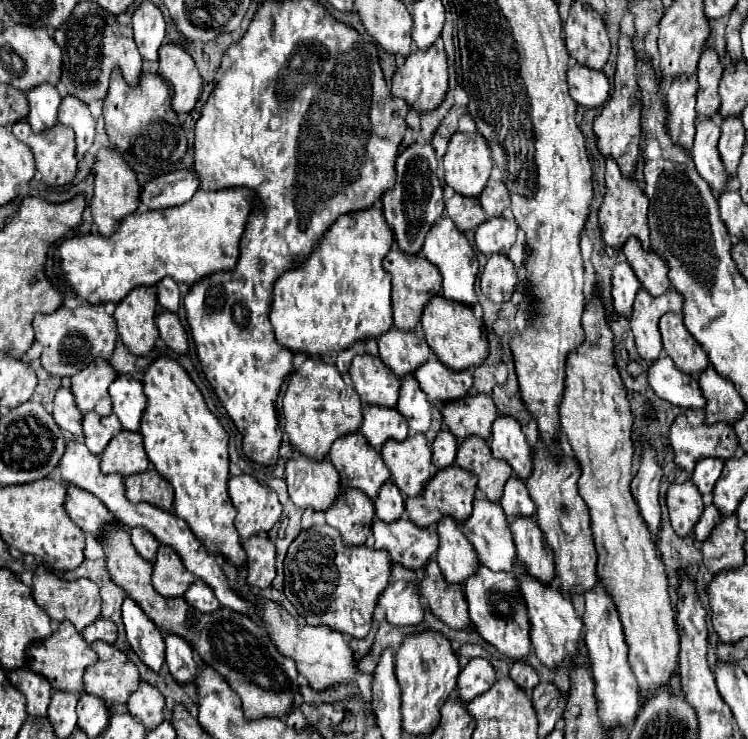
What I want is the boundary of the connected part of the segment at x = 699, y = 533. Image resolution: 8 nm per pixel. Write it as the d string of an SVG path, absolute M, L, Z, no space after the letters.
M709 503L709 505L705 507L705 511L703 511L703 515L701 515L701 519L699 519L695 531L693 531L693 533L695 533L695 539L697 539L697 541L705 541L705 539L711 535L713 527L715 527L719 521L721 521L719 509L717 509L713 503Z

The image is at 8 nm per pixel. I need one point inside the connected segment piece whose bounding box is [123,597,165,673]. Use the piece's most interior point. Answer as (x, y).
(146, 640)

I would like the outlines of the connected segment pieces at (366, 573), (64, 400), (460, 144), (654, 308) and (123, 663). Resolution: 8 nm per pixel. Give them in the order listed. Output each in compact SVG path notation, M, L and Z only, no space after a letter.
M313 525L307 531L301 531L297 539L289 545L287 557L285 557L285 597L295 605L299 617L307 625L329 625L345 635L351 635L355 639L363 639L373 623L373 609L377 605L379 595L389 583L391 575L391 559L387 553L369 549L369 547L349 547L339 537L339 531L325 525Z
M59 387L53 401L53 417L59 427L71 435L81 435L81 411L75 405L73 393L69 387Z
M457 131L449 139L443 167L449 187L453 187L459 195L477 197L493 169L493 159L485 137L477 133L477 141L473 141L471 135Z
M639 289L631 315L631 331L635 335L637 353L645 361L655 361L663 351L657 327L659 319L665 313L681 315L681 309L683 297L679 297L673 289L663 293L663 297L651 297L649 293L643 293L643 289Z
M95 641L91 647L97 651L99 661L85 669L85 693L105 699L109 707L117 703L125 705L139 685L135 663L115 645L105 641Z

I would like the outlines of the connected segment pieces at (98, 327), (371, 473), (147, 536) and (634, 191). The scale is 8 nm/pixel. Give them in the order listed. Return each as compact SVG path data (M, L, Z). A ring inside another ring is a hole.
M79 305L75 309L59 307L57 311L53 311L49 315L41 315L39 313L33 319L33 329L35 329L35 341L39 341L43 345L41 365L53 377L73 377L75 373L79 373L81 369L85 369L97 357L109 361L111 355L113 355L115 343L117 343L117 325L115 325L115 319L105 313L103 305Z
M353 433L353 435L345 435L339 437L329 453L329 461L333 463L333 467L339 471L341 475L341 485L343 487L353 487L353 489L361 489L369 499L375 499L381 485L389 479L389 469L383 465L379 451L373 449L371 445L367 445L365 437L361 433Z
M133 527L131 529L131 543L137 549L137 553L147 559L147 561L155 561L155 553L159 549L159 543L155 541L155 537L143 529L143 527Z
M607 159L607 171L605 171L605 197L599 209L599 227L603 241L611 247L623 247L629 237L637 237L645 251L649 251L649 227L647 227L647 207L649 201L643 197L643 191L637 187L637 183L631 177L621 177L619 167L615 161Z

